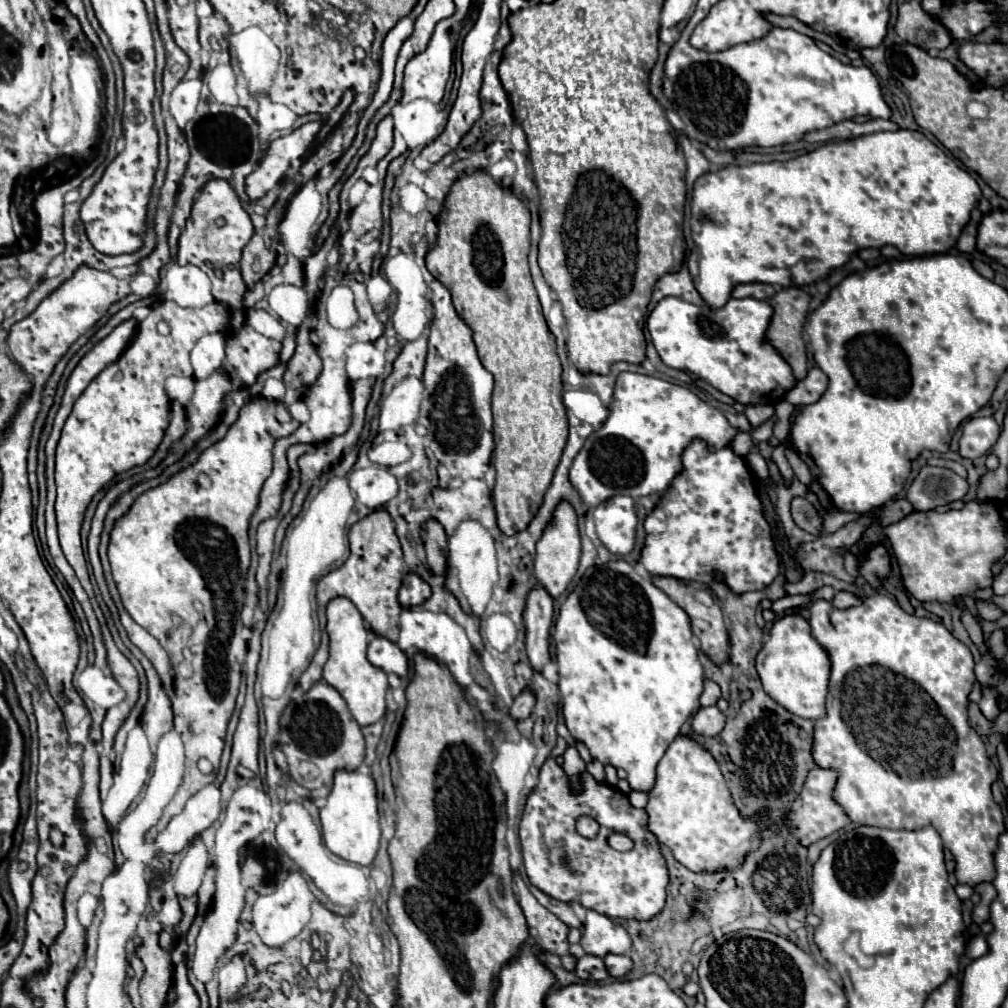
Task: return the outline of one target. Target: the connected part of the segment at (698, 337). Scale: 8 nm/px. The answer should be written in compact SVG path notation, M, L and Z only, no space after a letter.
M666 296L650 312L646 328L666 366L690 370L744 406L776 404L796 386L796 378L788 362L766 342L770 318L772 306L766 300L730 298L726 306L716 310L706 304L694 306L682 298Z

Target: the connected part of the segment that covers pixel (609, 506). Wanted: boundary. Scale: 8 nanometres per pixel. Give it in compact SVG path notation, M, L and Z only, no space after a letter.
M612 496L594 510L596 532L602 544L612 552L626 556L636 542L638 516L630 496Z

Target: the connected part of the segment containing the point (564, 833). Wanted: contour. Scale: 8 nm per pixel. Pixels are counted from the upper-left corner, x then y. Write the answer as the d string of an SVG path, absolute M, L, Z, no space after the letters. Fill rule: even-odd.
M548 758L548 760L544 762L544 766L540 768L540 782L538 782L536 790L530 794L528 802L526 802L526 810L524 810L522 824L520 824L520 846L522 846L524 868L526 868L528 880L530 880L536 888L540 888L542 892L546 892L548 896L552 896L552 898L556 898L556 900L562 900L562 902L580 902L584 908L596 910L596 912L600 912L600 914L604 914L604 916L610 916L610 918L650 920L652 916L656 916L656 914L664 908L664 900L666 900L666 884L668 884L668 868L666 868L666 862L664 862L664 858L662 858L662 854L660 854L660 850L658 850L658 842L656 842L656 838L654 838L654 836L646 830L646 812L644 812L644 810L640 810L640 808L630 806L628 796L624 796L620 790L614 790L614 788L610 788L610 786L606 786L606 784L598 784L598 782L596 782L596 780L594 780L588 772L584 772L584 774L582 774L582 786L584 786L584 788L582 788L582 792L580 792L580 794L574 794L574 792L572 792L572 788L570 788L570 784L568 784L568 778L566 778L564 770L562 770L562 768L554 762L554 758ZM582 814L592 816L592 818L600 824L600 830L598 830L596 838L592 838L592 840L582 838L582 836L576 832L576 820L578 820ZM612 832L626 834L626 836L634 842L634 848L632 848L630 852L616 852L616 850L612 850L612 848L608 846L608 842L606 842L606 838L608 838Z

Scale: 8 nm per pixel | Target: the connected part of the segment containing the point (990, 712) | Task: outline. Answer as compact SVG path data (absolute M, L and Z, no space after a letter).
M984 690L984 692L982 692L980 710L982 710L982 714L986 716L986 720L990 720L990 722L994 722L994 720L996 720L996 716L1000 714L1000 710L998 710L998 706L996 706L996 698L994 698L992 690Z

